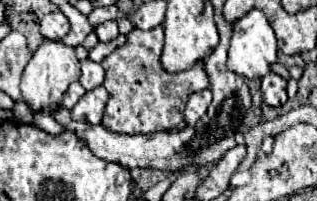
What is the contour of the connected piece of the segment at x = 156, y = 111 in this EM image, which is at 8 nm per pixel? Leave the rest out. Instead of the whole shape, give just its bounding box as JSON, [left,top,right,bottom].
[101,27,207,133]

